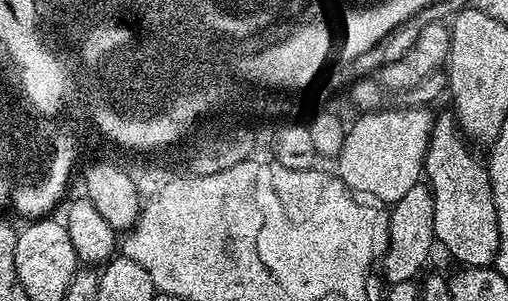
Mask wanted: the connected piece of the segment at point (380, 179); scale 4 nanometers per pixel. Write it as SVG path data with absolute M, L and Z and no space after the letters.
M406 104L403 107L403 110L379 108L373 112L362 112L357 115L359 118L354 123L349 123L346 139L336 159L336 174L355 195L365 196L378 204L393 204L400 200L400 196L406 195L412 187L423 181L426 149L434 127L435 115L429 114L429 109L420 106Z

